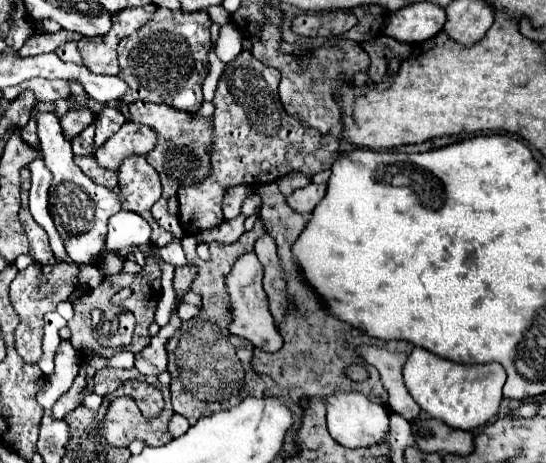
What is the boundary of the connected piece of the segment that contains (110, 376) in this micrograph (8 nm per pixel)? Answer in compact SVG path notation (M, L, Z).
M103 368L95 374L93 382L95 382L95 388L93 392L99 394L99 396L107 396L111 392L115 392L125 380L129 378L139 378L139 372L133 368L133 370L119 370L119 368Z

